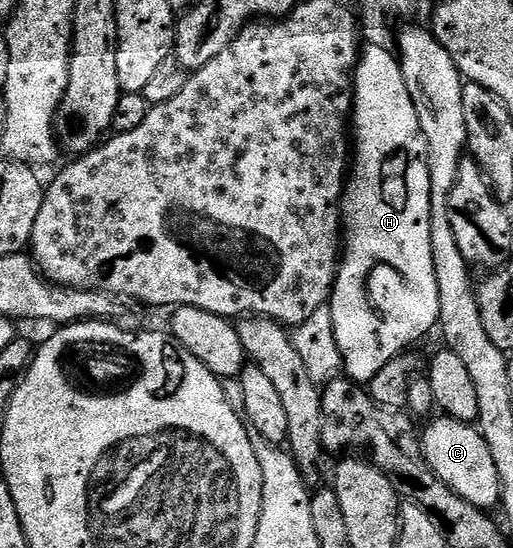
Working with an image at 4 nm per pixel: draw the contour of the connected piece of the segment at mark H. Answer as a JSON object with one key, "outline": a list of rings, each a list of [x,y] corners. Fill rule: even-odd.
{"outline":[[[364,46],[359,56],[359,66],[355,69],[355,106],[353,108],[353,162],[349,167],[349,178],[346,180],[343,189],[343,202],[341,204],[341,231],[345,236],[345,246],[341,251],[341,262],[339,264],[338,272],[335,276],[335,288],[331,291],[329,306],[332,311],[333,329],[336,330],[337,347],[340,350],[343,358],[342,370],[345,372],[346,378],[350,379],[352,383],[360,385],[370,384],[371,376],[373,374],[373,362],[371,363],[371,351],[379,351],[382,347],[403,347],[399,349],[411,349],[418,339],[426,337],[430,331],[436,330],[439,322],[439,298],[437,297],[437,273],[433,269],[433,245],[431,244],[431,186],[429,185],[429,169],[427,168],[427,142],[423,140],[423,130],[419,124],[417,117],[417,109],[413,105],[413,97],[409,97],[409,89],[405,85],[405,77],[399,68],[398,58],[390,50],[385,48],[377,48],[375,46]]]}

